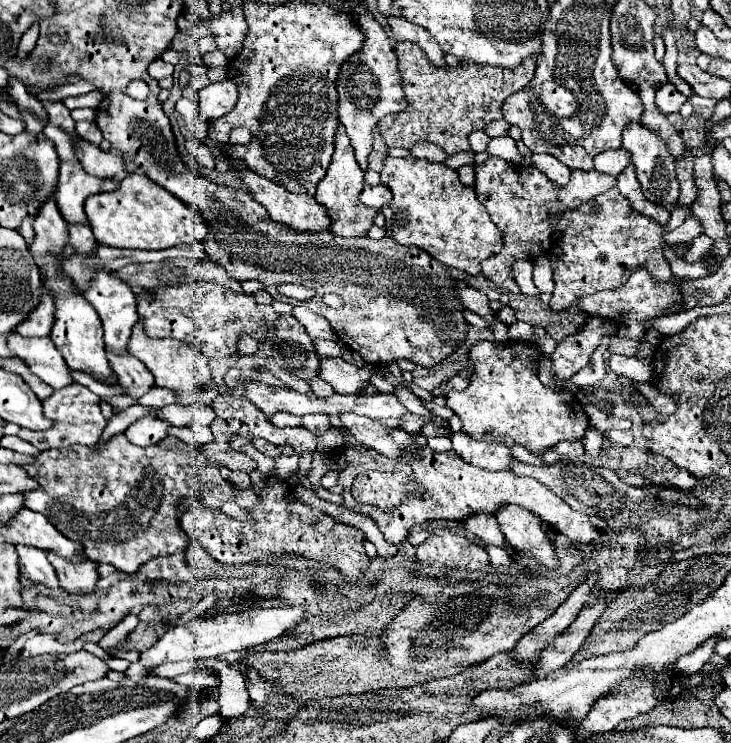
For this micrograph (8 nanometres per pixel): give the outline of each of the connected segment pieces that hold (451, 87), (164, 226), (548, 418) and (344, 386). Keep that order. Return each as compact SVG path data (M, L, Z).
M401 41L395 47L399 59L399 71L403 75L403 87L411 107L399 115L387 115L379 121L381 137L389 147L411 149L421 141L431 141L441 147L447 155L469 151L469 133L483 129L487 123L503 119L503 101L521 91L535 73L535 59L523 59L517 67L499 65L479 65L471 61L461 61L457 67L435 67L427 61L427 55L417 43Z
M139 173L127 175L115 191L87 199L85 213L97 243L107 247L169 249L203 241L207 235L205 219L199 211L195 211L193 205L189 207L189 203L183 203L167 189Z
M481 341L471 349L467 365L473 367L473 377L469 387L447 395L447 407L459 415L463 433L473 439L487 439L487 443L503 443L507 447L523 445L535 455L543 455L561 441L583 439L589 427L583 407L573 393L563 393L539 383L535 373L537 355L539 351L529 343L507 343L499 347Z
M341 357L323 359L319 377L327 381L339 395L361 395L371 383L371 371L361 371L355 365L345 363Z

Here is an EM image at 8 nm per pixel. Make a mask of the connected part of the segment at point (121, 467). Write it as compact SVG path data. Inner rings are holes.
M123 433L115 435L109 443L101 445L99 449L73 445L67 449L43 451L35 457L35 463L25 465L25 469L33 479L41 483L39 491L25 493L25 505L31 511L43 513L49 519L49 523L55 529L59 529L65 537L81 541L91 561L115 565L119 571L125 573L137 573L139 567L153 557L165 557L187 549L187 535L177 523L177 505L183 497L197 495L199 503L203 503L209 509L221 509L227 501L233 501L235 497L231 483L227 483L219 475L217 467L203 459L199 447L187 443L181 443L175 449L163 449L159 445L135 447L129 439L125 439ZM71 507L87 515L71 515Z

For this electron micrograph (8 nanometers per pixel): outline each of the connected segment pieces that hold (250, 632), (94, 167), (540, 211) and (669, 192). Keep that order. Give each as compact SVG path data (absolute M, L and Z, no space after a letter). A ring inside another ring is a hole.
M275 607L265 611L237 611L237 613L219 613L211 619L195 619L189 625L177 625L169 629L153 647L145 649L137 663L131 663L123 675L133 681L143 681L145 677L153 677L151 669L165 665L169 661L197 661L205 657L225 655L237 649L249 649L253 645L267 643L289 629L297 627L303 621L305 607Z
M75 135L75 143L73 149L77 153L77 159L81 161L83 169L89 175L101 177L101 179L115 179L121 181L127 171L125 171L125 161L119 153L111 153L111 151L101 151L99 145L81 139L79 135Z
M489 157L485 163L475 165L475 193L477 199L485 205L491 221L503 233L503 249L499 255L485 259L481 263L481 273L484 284L480 289L490 300L491 288L494 294L499 294L499 287L507 293L519 293L515 279L511 277L511 265L517 259L535 261L539 255L551 251L551 227L547 221L549 213L563 213L565 209L579 207L581 203L593 199L595 195L615 187L617 179L599 171L571 171L571 183L565 189L555 189L553 183L537 169L537 167L523 167L509 163L501 157ZM492 283L495 283L492 285ZM497 288L497 290L496 290ZM490 291L490 292L489 292Z
M633 123L633 125L627 125L627 129L623 131L623 147L631 151L633 167L635 167L645 199L657 205L675 203L679 197L679 183L675 179L675 161L669 155L665 143L655 133L641 129L639 123Z

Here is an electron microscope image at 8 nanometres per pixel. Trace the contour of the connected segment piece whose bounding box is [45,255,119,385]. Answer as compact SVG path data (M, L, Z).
M55 255L45 257L45 265L47 265L45 285L55 293L55 305L57 305L51 339L57 347L57 351L63 355L67 367L71 367L73 371L83 371L105 385L117 385L119 383L117 375L113 373L113 369L109 367L109 361L107 361L105 343L103 343L103 327L99 323L99 315L95 313L91 303L87 303L87 299L75 291L73 281L63 275L65 259L67 257L55 257Z

